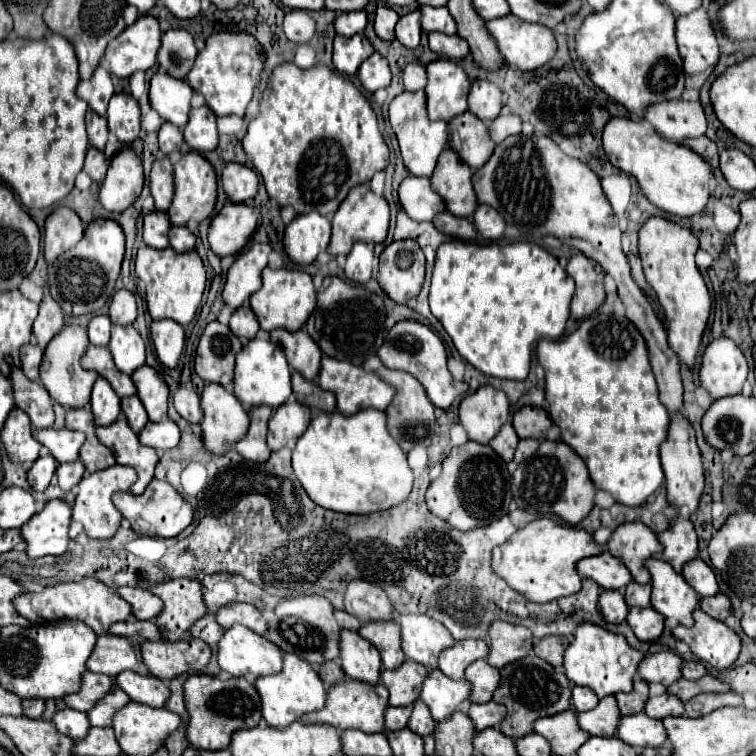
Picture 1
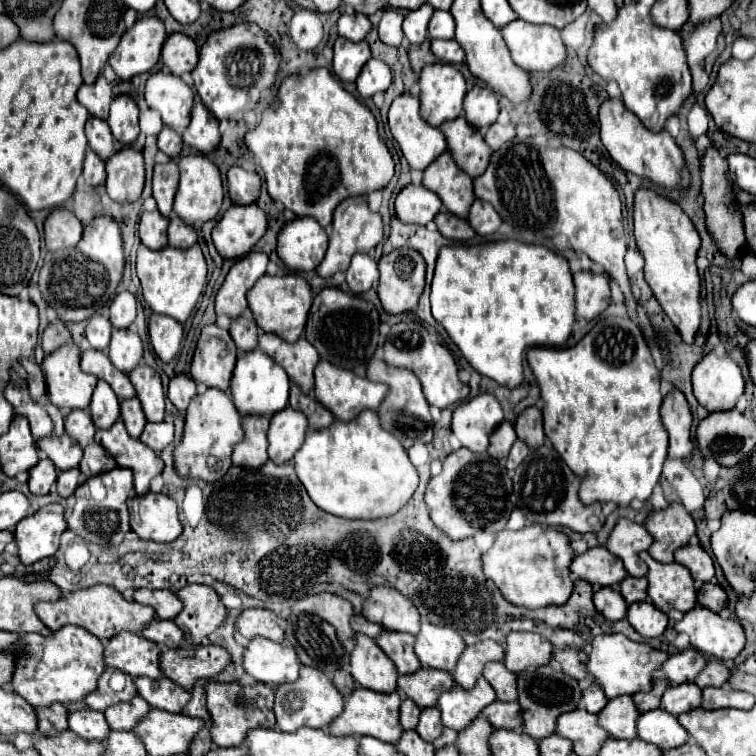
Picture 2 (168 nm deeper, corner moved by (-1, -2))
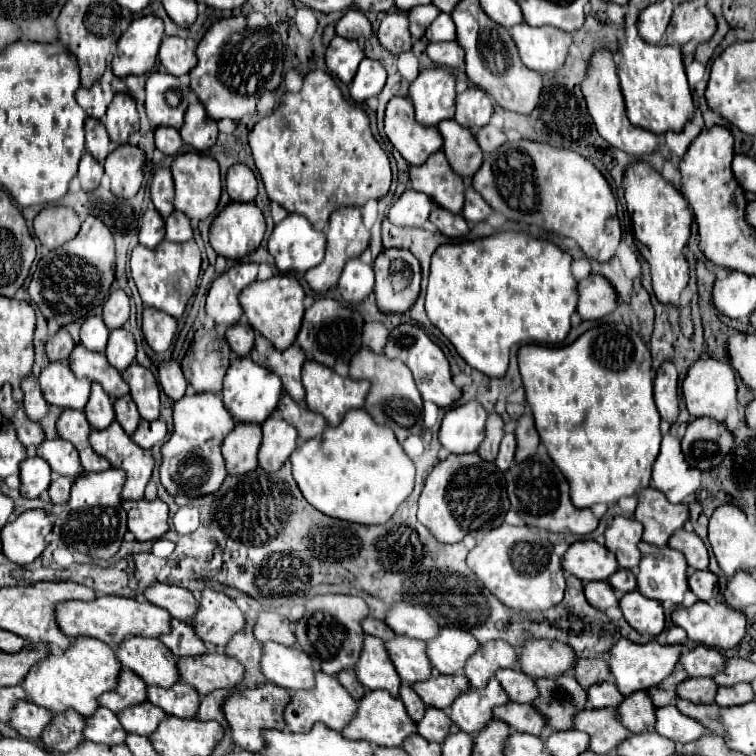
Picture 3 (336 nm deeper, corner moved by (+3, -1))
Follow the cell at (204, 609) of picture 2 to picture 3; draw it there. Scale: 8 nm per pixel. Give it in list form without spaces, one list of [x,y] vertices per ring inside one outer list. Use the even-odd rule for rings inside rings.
[[[211,588],[201,592],[199,608],[195,618],[191,618],[191,626],[195,628],[195,634],[205,640],[205,644],[225,646],[225,642],[229,642],[229,638],[241,630],[243,624],[245,616],[229,596]]]

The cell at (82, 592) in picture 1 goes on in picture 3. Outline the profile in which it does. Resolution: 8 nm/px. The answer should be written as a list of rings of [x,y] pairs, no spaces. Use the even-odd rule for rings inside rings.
[[[97,596],[91,602],[83,602],[83,600],[69,600],[69,602],[61,602],[55,606],[55,618],[57,618],[57,626],[59,630],[67,636],[93,636],[105,644],[109,644],[111,648],[117,648],[125,638],[129,636],[151,636],[157,638],[159,634],[163,634],[165,630],[169,630],[169,622],[171,616],[167,610],[153,606],[151,602],[137,602],[133,598],[123,598],[123,596]]]

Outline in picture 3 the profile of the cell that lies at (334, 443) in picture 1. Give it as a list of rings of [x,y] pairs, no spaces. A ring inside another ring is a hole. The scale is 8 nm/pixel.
[[[349,410],[339,426],[327,426],[321,436],[301,442],[289,460],[293,464],[293,478],[305,500],[309,500],[309,504],[319,512],[339,520],[357,524],[385,524],[413,490],[413,462],[403,452],[397,438],[393,438],[393,432],[387,426],[377,426],[365,410]]]

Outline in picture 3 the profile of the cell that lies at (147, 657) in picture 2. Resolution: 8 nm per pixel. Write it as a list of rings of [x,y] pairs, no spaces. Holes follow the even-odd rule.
[[[127,638],[123,640],[117,650],[115,650],[115,656],[117,660],[129,668],[131,672],[135,672],[137,676],[141,676],[145,680],[145,684],[151,684],[151,686],[161,686],[161,688],[169,688],[173,686],[177,680],[179,680],[179,674],[177,674],[177,660],[173,654],[169,654],[169,650],[163,646],[161,640],[157,638]]]

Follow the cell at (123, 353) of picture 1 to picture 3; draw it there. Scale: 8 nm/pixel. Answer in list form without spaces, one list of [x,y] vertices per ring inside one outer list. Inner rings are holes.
[[[125,326],[117,328],[117,330],[111,330],[105,354],[107,354],[109,364],[113,368],[117,368],[119,372],[123,372],[127,366],[131,366],[135,362],[137,346],[135,346],[133,334]]]

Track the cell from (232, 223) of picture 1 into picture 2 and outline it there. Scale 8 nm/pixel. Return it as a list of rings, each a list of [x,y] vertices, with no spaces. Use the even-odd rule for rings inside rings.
[[[233,205],[213,227],[213,243],[223,259],[239,259],[247,255],[267,231],[263,209],[253,205]]]

